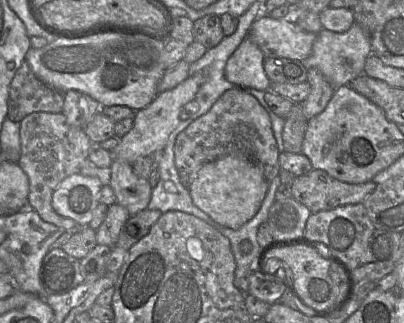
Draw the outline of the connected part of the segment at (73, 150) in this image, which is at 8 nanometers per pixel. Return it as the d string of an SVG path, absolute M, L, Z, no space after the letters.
M34 112L19 125L21 153L18 165L29 180L28 208L35 210L45 222L66 231L77 227L73 219L54 211L52 195L65 178L80 172L84 160L88 158L91 140L82 129L70 125L62 113Z

